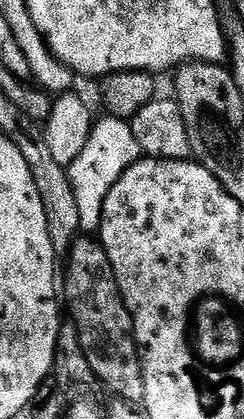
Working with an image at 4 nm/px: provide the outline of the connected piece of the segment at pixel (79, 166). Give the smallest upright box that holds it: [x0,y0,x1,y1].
[68,114,143,234]

